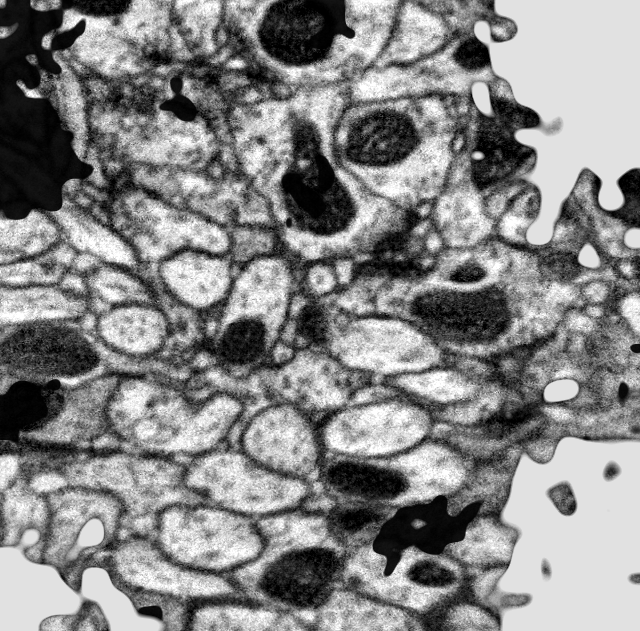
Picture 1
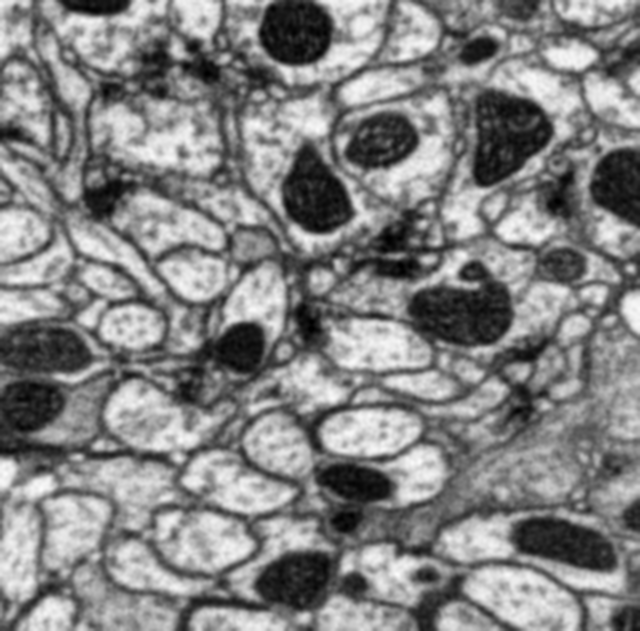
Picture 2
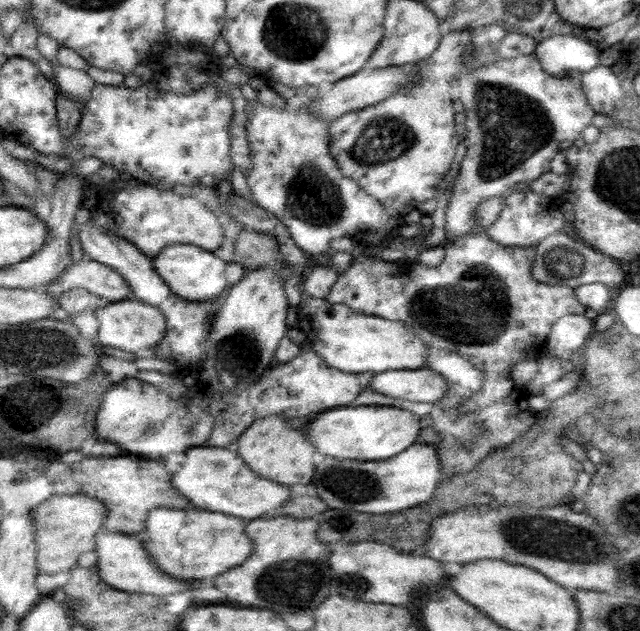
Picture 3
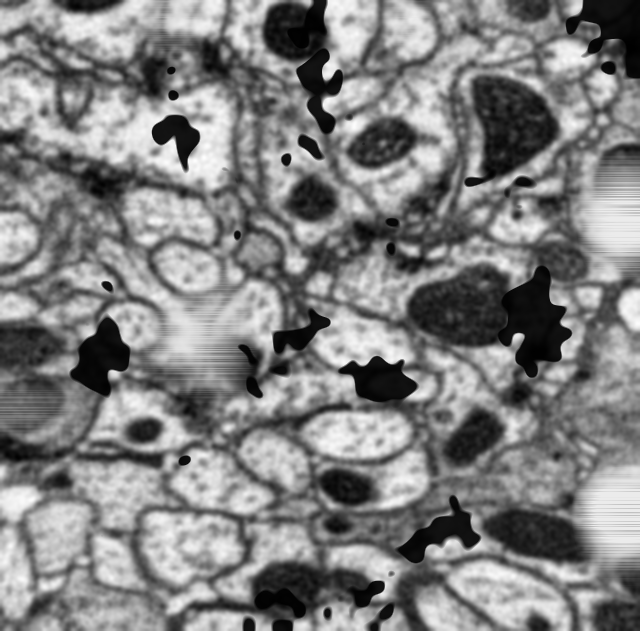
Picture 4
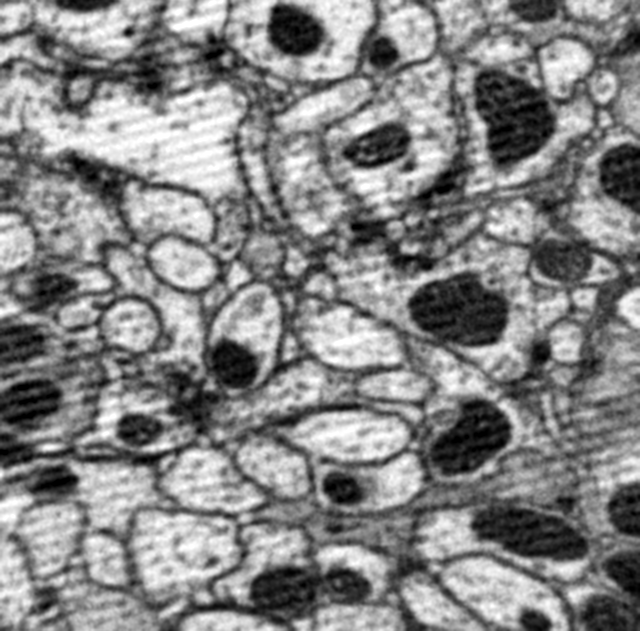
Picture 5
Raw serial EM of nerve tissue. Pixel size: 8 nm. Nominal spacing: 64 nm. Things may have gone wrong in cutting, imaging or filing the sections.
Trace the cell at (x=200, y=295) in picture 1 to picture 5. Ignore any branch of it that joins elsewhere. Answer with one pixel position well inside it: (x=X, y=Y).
(x=186, y=266)

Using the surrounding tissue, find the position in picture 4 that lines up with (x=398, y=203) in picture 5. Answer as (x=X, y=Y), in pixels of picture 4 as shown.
(x=398, y=203)

